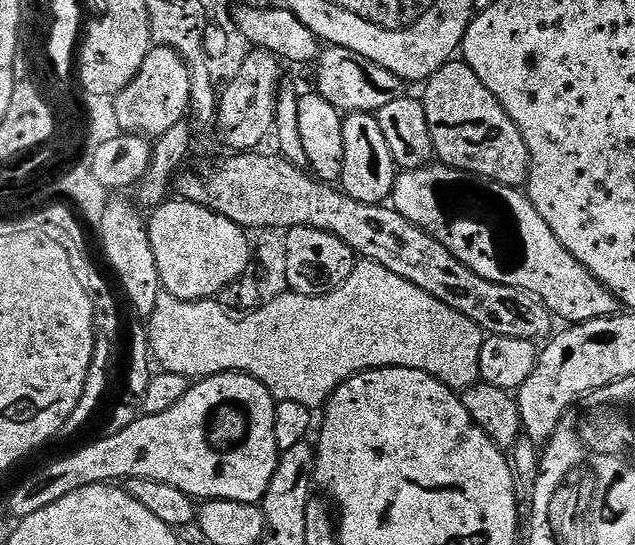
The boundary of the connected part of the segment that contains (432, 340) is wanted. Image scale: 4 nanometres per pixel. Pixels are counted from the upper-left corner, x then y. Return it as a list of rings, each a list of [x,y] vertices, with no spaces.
[[[364,259],[358,260],[353,266],[351,275],[347,275],[347,279],[344,283],[342,283],[338,289],[331,291],[327,295],[308,297],[307,295],[299,295],[298,293],[290,291],[283,295],[279,295],[279,299],[267,303],[261,309],[256,309],[251,315],[242,316],[240,319],[230,315],[224,304],[218,303],[216,300],[184,301],[178,297],[172,297],[170,293],[162,292],[155,305],[154,313],[147,318],[147,330],[152,360],[156,362],[157,365],[158,363],[161,364],[158,366],[160,366],[164,372],[183,375],[190,379],[214,377],[217,373],[245,373],[248,377],[254,377],[259,383],[263,383],[263,387],[267,387],[267,391],[277,401],[303,403],[303,407],[307,407],[314,411],[320,410],[322,407],[328,405],[330,397],[333,396],[334,391],[336,391],[341,384],[345,381],[349,381],[355,375],[366,373],[368,369],[390,369],[391,367],[418,369],[427,375],[431,375],[435,379],[439,379],[448,389],[454,391],[467,390],[481,381],[479,355],[483,351],[483,343],[486,339],[486,334],[483,330],[471,319],[467,319],[467,315],[463,315],[459,311],[447,307],[447,303],[435,299],[435,295],[427,295],[427,291],[423,291],[419,287],[415,287],[415,283],[411,283],[407,279],[395,275],[395,271],[387,271],[387,267],[383,267],[374,261],[367,261]]]

